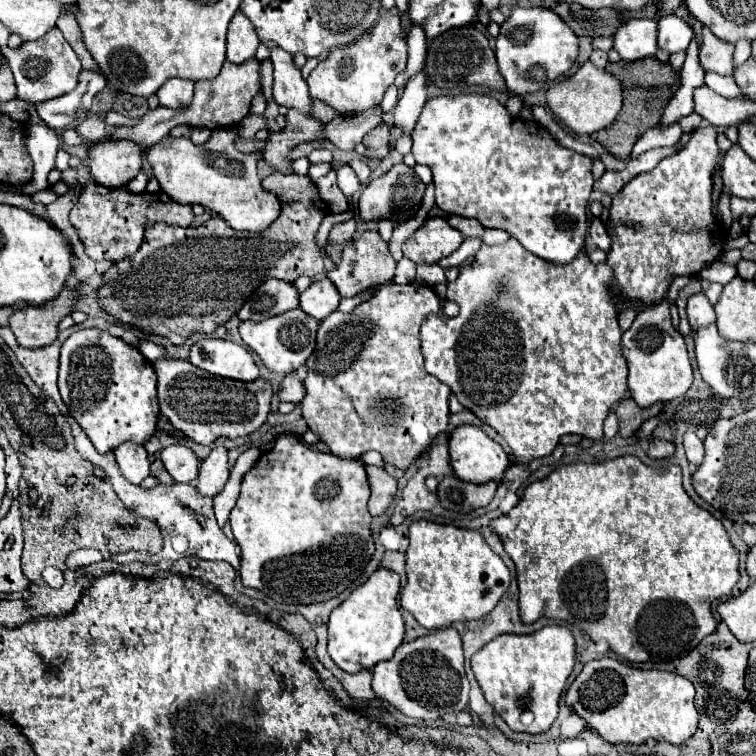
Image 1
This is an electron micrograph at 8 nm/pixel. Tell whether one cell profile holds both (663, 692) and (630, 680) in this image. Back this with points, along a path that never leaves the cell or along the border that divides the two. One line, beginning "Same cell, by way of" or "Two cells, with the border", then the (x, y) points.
Same cell, by way of (653, 692)

